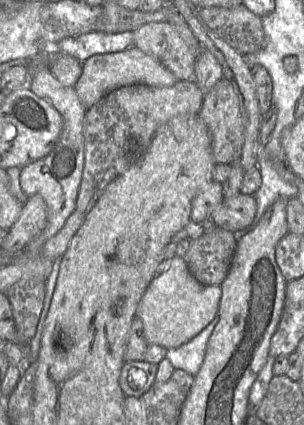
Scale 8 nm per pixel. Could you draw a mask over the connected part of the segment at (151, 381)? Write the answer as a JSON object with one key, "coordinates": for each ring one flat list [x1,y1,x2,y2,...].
{"coordinates":[[147,361,125,362,119,377,120,387,126,397,141,397,155,384,158,365]]}

